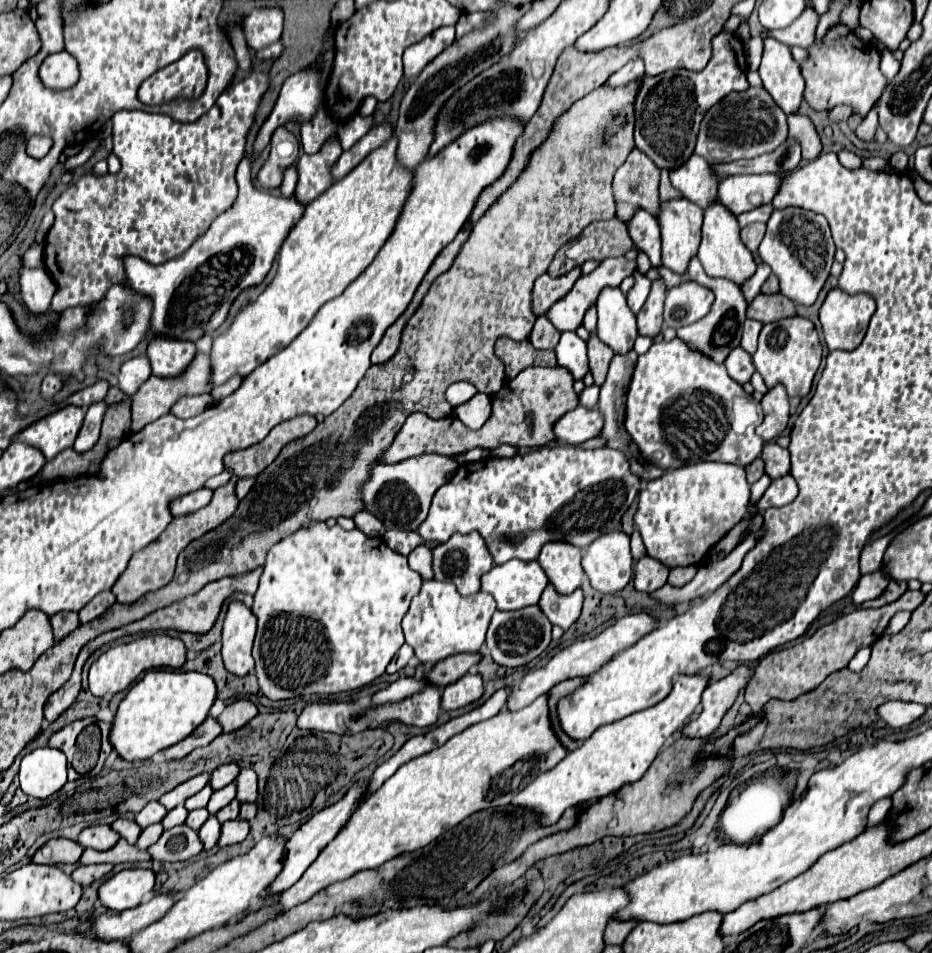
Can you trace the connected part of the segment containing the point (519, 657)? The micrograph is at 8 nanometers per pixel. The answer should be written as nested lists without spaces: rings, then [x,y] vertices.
[[[529,606],[517,612],[495,612],[487,632],[487,648],[497,664],[503,666],[523,666],[537,658],[551,642],[551,622],[541,612],[541,608]]]

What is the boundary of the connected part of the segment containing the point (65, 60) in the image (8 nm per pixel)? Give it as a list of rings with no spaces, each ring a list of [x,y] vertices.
[[[55,52],[49,54],[41,68],[39,68],[39,78],[45,88],[51,90],[65,90],[79,80],[79,66],[77,60],[69,52]]]

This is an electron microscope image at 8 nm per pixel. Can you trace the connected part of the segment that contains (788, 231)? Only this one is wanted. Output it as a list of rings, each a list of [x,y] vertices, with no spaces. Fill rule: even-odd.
[[[803,208],[773,210],[767,222],[767,234],[759,246],[759,256],[771,266],[773,274],[779,278],[781,294],[797,304],[811,306],[829,276],[835,256],[835,244],[831,240],[831,230],[825,216]]]

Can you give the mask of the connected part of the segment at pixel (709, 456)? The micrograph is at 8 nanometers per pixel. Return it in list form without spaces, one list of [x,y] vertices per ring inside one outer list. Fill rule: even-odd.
[[[673,338],[673,340],[659,340],[655,342],[645,354],[639,356],[637,360],[637,366],[633,370],[633,378],[631,378],[631,384],[629,384],[629,390],[627,390],[627,414],[625,414],[625,428],[629,432],[629,436],[633,438],[633,442],[639,446],[641,454],[645,458],[651,458],[653,452],[663,452],[663,468],[667,470],[669,466],[671,468],[681,468],[681,466],[687,466],[687,464],[697,464],[697,462],[705,462],[705,460],[715,460],[715,462],[733,462],[733,464],[739,464],[739,466],[747,466],[751,464],[763,450],[763,440],[755,434],[756,427],[761,423],[761,417],[757,412],[757,407],[754,401],[751,401],[745,397],[736,397],[733,403],[733,396],[747,396],[745,390],[741,388],[741,384],[737,384],[727,372],[725,372],[725,366],[723,364],[717,364],[713,360],[709,360],[709,356],[705,356],[703,352],[697,352],[697,350],[691,350],[681,338]]]

